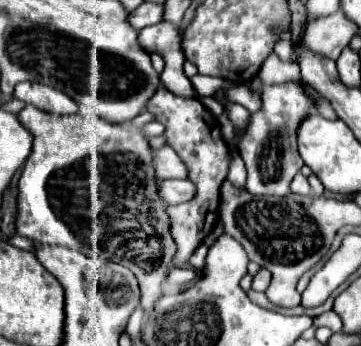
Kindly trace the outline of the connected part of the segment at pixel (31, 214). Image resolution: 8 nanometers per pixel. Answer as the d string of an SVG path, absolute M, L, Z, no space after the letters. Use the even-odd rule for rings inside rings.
M80 92L78 100L72 98L78 105L78 112L72 116L48 114L30 104L18 114L20 122L32 132L34 146L18 182L20 194L16 232L40 244L56 244L72 250L76 248L80 252L96 250L104 260L128 266L140 282L142 308L148 318L156 300L162 296L162 282L168 276L168 266L160 264L160 260L168 260L168 248L176 248L176 242L170 234L166 202L158 194L158 178L152 164L154 152L148 144L148 138L140 130L121 124L122 118L112 118L116 116L116 110L95 109L82 104L80 98L92 96L90 92Z

